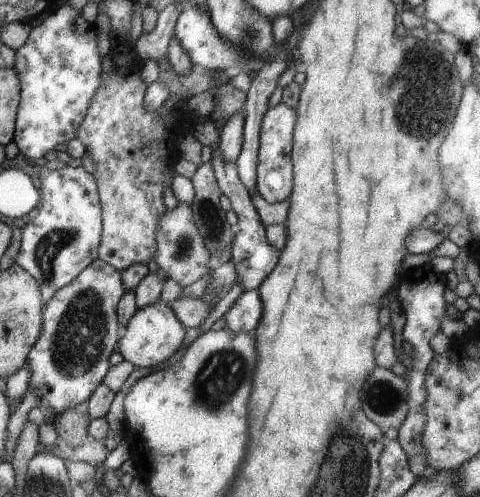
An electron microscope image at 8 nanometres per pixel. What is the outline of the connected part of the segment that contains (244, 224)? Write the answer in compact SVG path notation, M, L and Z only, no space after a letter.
M217 136L217 141L211 145L211 150L212 155L209 164L213 167L220 191L230 200L230 209L237 215L234 237L230 242L230 261L233 263L236 280L239 282L241 290L243 290L243 292L255 290L259 284L261 284L261 280L263 280L263 278L271 272L275 264L277 264L277 250L265 240L265 227L251 202L250 195L247 194L247 190L243 188L243 184L239 182L235 164L227 162L227 160L221 156L221 152L219 152L219 136Z

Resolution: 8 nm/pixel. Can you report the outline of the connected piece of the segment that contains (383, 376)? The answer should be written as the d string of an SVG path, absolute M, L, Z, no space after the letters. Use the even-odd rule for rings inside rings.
M375 366L361 384L359 392L363 414L387 430L399 426L407 416L407 382L392 371Z

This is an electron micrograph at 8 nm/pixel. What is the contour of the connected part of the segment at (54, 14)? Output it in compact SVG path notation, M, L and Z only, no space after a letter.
M70 4L51 8L41 18L32 23L30 32L21 48L14 50L12 68L21 82L21 102L18 104L16 127L12 141L19 155L41 162L41 158L61 142L75 138L75 130L83 120L91 96L99 88L101 57L97 50L97 34L93 24L89 24Z

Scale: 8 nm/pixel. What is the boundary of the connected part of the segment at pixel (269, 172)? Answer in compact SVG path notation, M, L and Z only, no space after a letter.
M283 102L269 107L263 116L263 120L261 120L257 150L256 190L257 194L260 194L267 204L281 202L291 194L292 164L290 152L295 120L295 109L285 106Z

